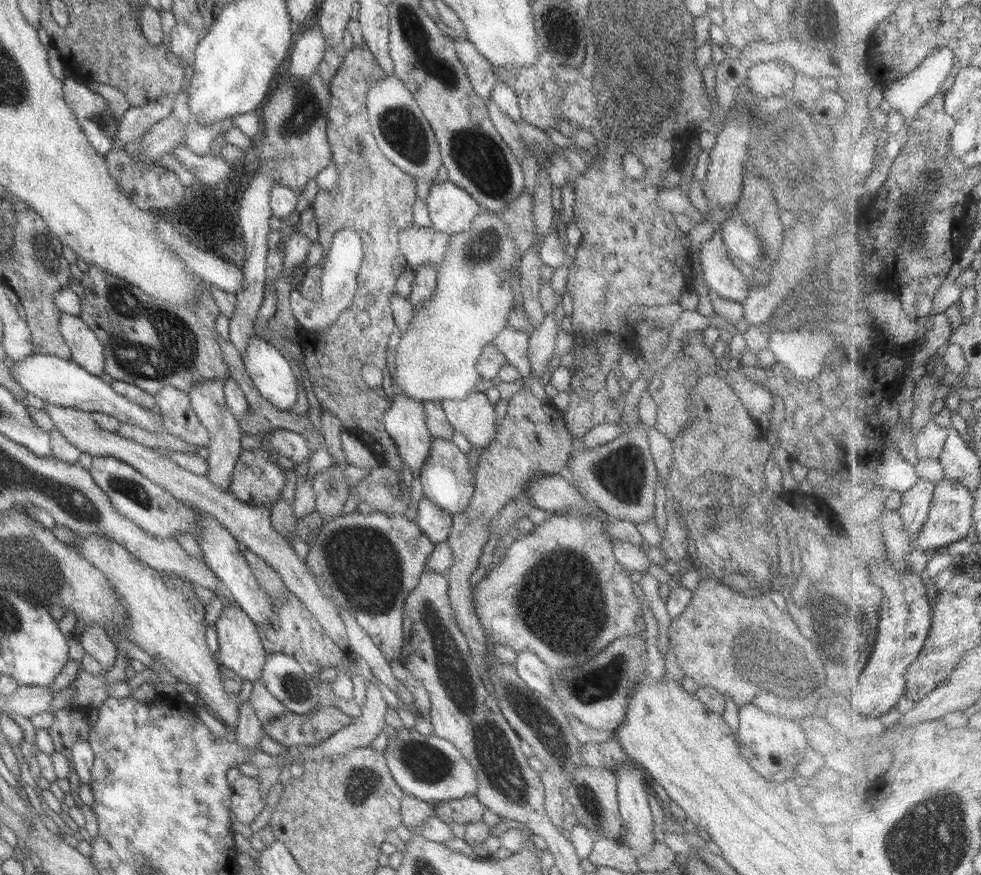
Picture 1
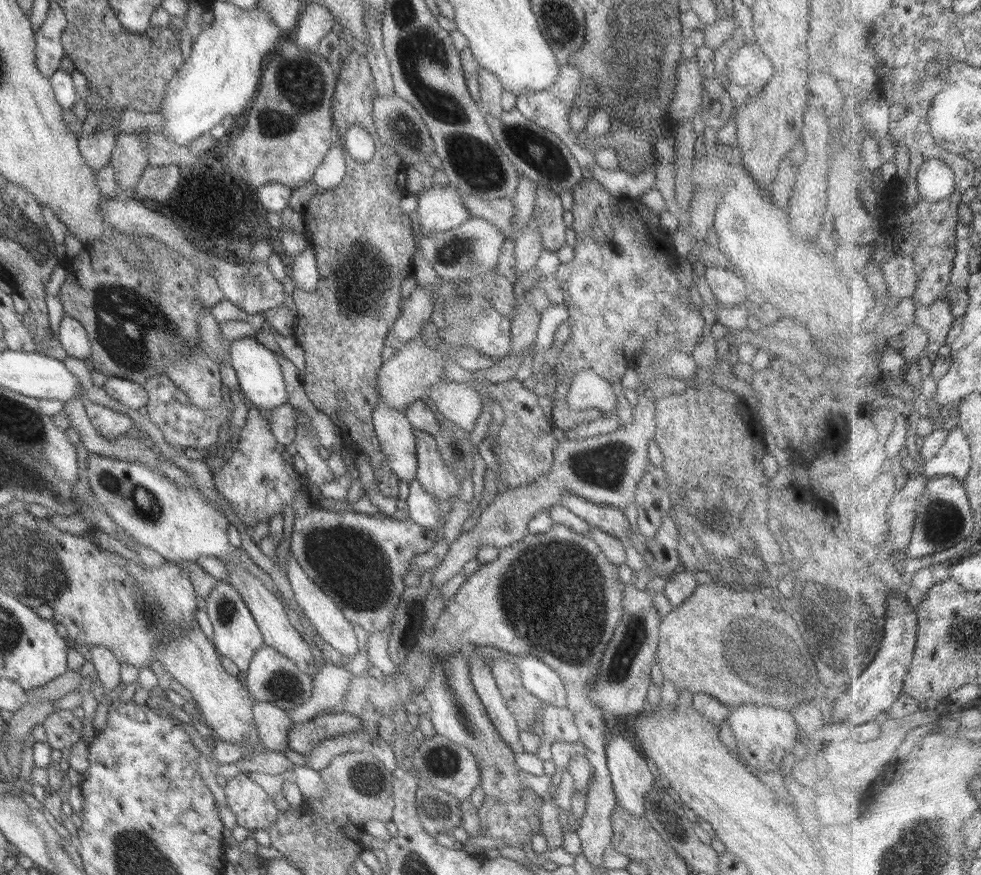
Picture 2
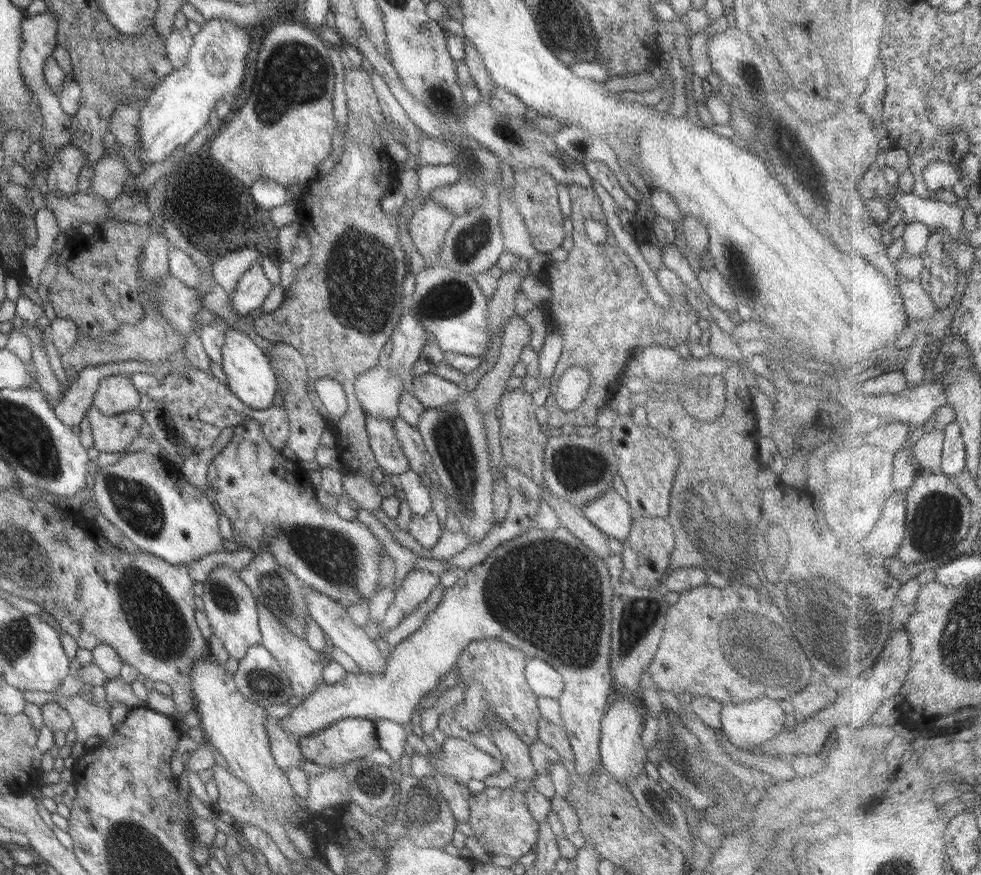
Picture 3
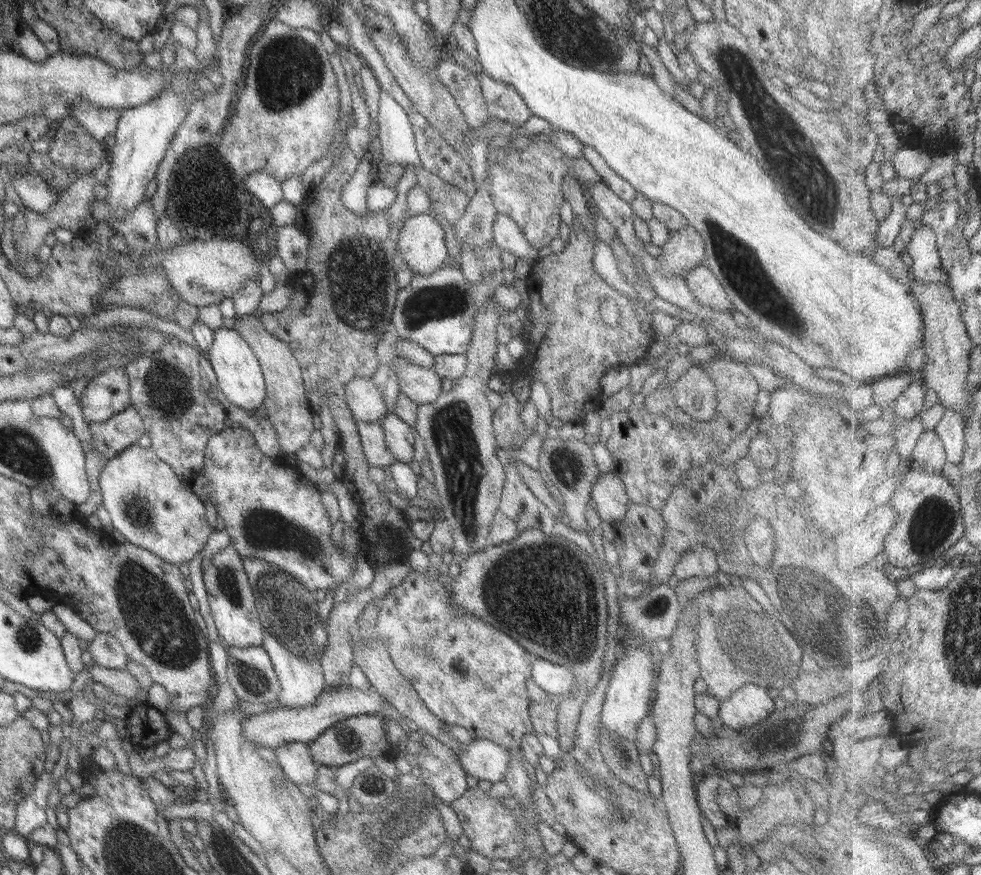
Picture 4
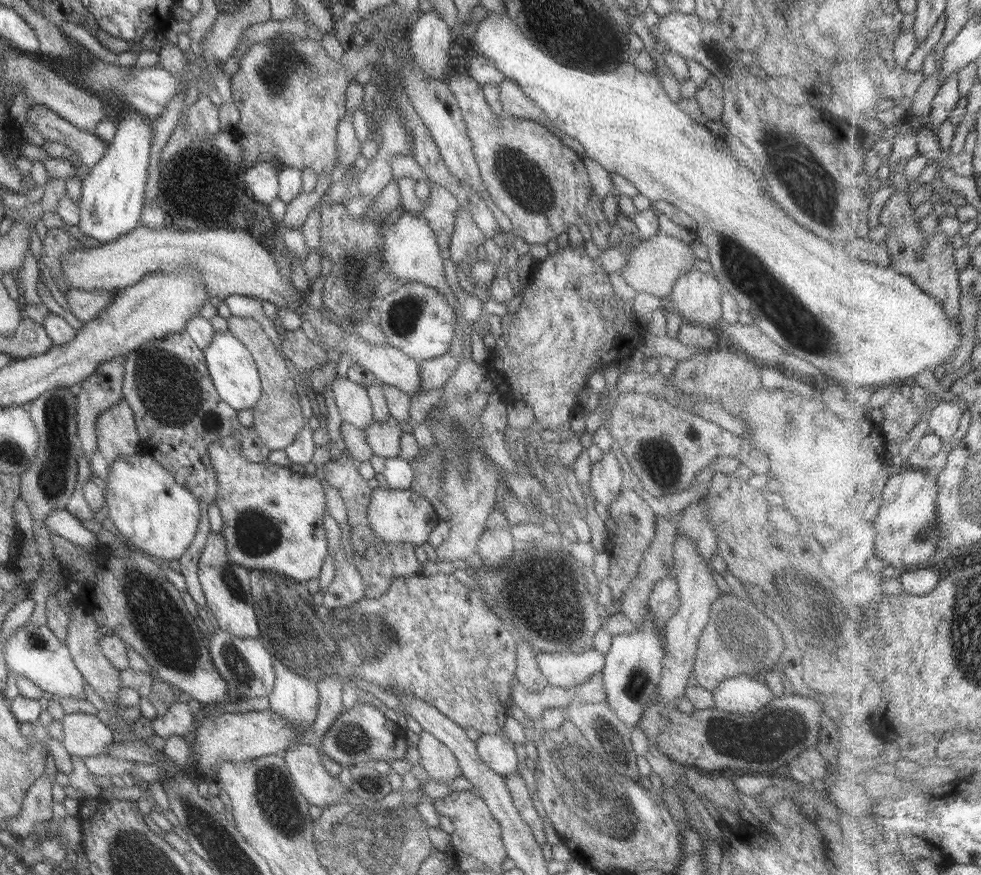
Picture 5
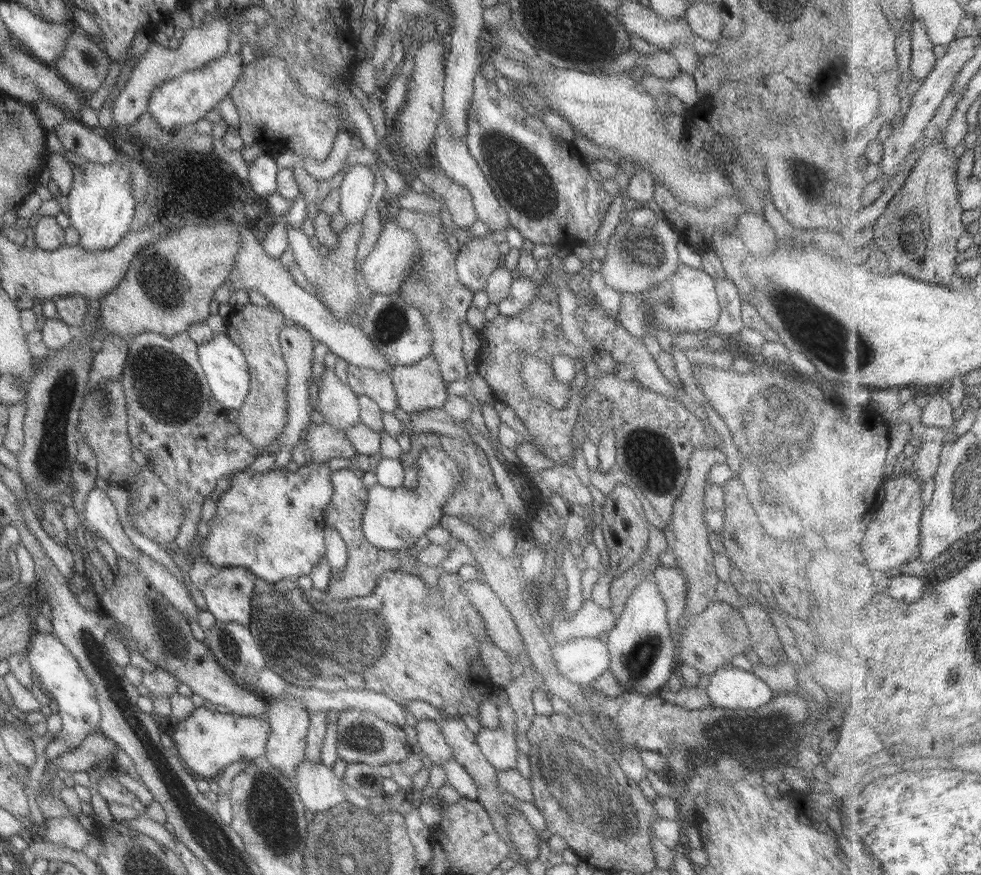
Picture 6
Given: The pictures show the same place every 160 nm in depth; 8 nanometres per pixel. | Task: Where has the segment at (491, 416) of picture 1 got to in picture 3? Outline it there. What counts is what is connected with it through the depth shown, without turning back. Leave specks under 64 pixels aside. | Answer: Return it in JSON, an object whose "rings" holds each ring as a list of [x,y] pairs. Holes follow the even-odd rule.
{"rings":[[[425,373],[413,380],[411,394],[424,409],[441,409],[458,400],[462,390],[444,378]]]}

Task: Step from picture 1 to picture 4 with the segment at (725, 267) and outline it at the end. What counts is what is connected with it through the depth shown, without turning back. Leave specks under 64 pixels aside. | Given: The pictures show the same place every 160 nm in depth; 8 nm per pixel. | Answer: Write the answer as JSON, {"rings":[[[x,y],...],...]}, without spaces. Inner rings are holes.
{"rings":[[[699,264],[687,271],[683,276],[683,282],[687,290],[693,294],[693,298],[701,304],[718,312],[731,311],[729,303],[721,282],[707,270],[706,266]]]}

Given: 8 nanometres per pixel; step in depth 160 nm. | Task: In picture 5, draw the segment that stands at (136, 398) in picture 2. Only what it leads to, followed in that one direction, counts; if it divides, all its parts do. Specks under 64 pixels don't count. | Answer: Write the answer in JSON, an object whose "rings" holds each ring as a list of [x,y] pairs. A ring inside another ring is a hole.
{"rings":[[[117,357],[111,360],[102,362],[89,376],[83,379],[75,388],[74,396],[76,403],[75,423],[76,423],[76,437],[78,438],[80,452],[90,461],[91,455],[96,450],[96,434],[94,431],[95,421],[97,417],[109,407],[117,405],[122,400],[122,376],[124,358]]]}

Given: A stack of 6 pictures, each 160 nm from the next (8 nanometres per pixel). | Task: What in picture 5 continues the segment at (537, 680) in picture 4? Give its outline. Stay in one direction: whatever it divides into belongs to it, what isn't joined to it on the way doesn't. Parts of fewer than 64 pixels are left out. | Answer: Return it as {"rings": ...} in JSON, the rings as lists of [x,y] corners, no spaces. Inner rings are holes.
{"rings":[[[595,648],[578,651],[577,654],[570,652],[535,652],[536,665],[540,673],[544,676],[546,684],[549,686],[558,686],[559,688],[569,688],[580,685],[585,682],[595,672],[600,672],[604,663],[604,655]]]}

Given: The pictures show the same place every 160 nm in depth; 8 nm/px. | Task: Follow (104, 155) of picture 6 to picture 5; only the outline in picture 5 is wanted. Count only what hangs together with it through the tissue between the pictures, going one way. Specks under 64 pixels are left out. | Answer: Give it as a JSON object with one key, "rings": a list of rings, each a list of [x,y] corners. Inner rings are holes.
{"rings":[[[33,105],[26,112],[26,120],[41,134],[44,140],[62,144],[80,156],[82,164],[91,167],[99,162],[106,143],[89,132],[81,132],[69,122],[41,105]]]}

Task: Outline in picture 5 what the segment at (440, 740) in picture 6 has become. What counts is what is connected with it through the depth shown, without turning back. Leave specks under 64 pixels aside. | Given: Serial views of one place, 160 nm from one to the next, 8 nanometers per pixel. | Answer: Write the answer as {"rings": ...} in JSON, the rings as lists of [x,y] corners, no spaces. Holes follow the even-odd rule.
{"rings":[[[421,731],[418,736],[418,764],[428,781],[447,783],[460,776],[457,762],[445,745],[427,732]]]}

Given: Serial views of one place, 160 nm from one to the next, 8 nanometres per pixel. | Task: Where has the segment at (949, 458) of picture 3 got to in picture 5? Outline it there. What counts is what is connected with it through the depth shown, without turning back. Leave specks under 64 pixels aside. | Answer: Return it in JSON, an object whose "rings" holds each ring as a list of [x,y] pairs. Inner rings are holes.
{"rings":[[[941,402],[929,418],[930,431],[937,433],[951,448],[955,447],[955,444],[958,444],[955,434],[959,432],[963,413],[961,406],[955,402]]]}

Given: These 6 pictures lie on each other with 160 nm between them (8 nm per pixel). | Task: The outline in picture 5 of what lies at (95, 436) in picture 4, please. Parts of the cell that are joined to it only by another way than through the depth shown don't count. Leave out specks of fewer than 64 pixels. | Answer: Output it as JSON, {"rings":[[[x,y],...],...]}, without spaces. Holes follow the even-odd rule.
{"rings":[[[123,400],[97,417],[94,431],[96,450],[104,458],[107,466],[114,460],[137,452],[140,438],[132,412]]]}

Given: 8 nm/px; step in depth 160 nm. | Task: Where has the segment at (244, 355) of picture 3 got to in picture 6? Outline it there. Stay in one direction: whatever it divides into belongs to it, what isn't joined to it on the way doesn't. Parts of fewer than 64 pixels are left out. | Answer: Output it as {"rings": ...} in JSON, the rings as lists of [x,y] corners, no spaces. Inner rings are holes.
{"rings":[[[213,333],[212,338],[197,346],[197,358],[204,374],[211,398],[219,402],[228,412],[238,410],[249,390],[249,375],[246,360],[239,348],[222,333]]]}

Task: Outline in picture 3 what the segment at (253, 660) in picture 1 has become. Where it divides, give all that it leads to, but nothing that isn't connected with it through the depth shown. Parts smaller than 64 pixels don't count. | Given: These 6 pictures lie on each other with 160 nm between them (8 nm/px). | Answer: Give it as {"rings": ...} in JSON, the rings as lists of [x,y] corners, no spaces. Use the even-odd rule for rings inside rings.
{"rings":[[[221,565],[214,568],[202,582],[203,614],[206,616],[214,637],[220,642],[223,650],[233,660],[241,660],[246,650],[260,644],[260,632],[256,600],[251,591],[241,582],[232,566]]]}

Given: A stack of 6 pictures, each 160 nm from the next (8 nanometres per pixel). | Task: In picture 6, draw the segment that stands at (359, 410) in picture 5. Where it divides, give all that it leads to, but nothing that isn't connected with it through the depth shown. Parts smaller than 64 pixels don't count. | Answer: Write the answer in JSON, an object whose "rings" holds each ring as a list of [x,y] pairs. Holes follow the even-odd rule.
{"rings":[[[328,367],[322,368],[319,380],[321,387],[318,389],[315,412],[321,415],[323,424],[340,431],[357,425],[357,395]]]}

